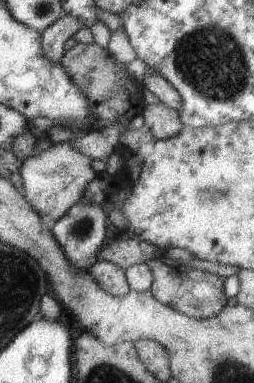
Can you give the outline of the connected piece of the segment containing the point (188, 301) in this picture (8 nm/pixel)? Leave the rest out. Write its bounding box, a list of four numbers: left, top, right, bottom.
[146,254,227,320]

